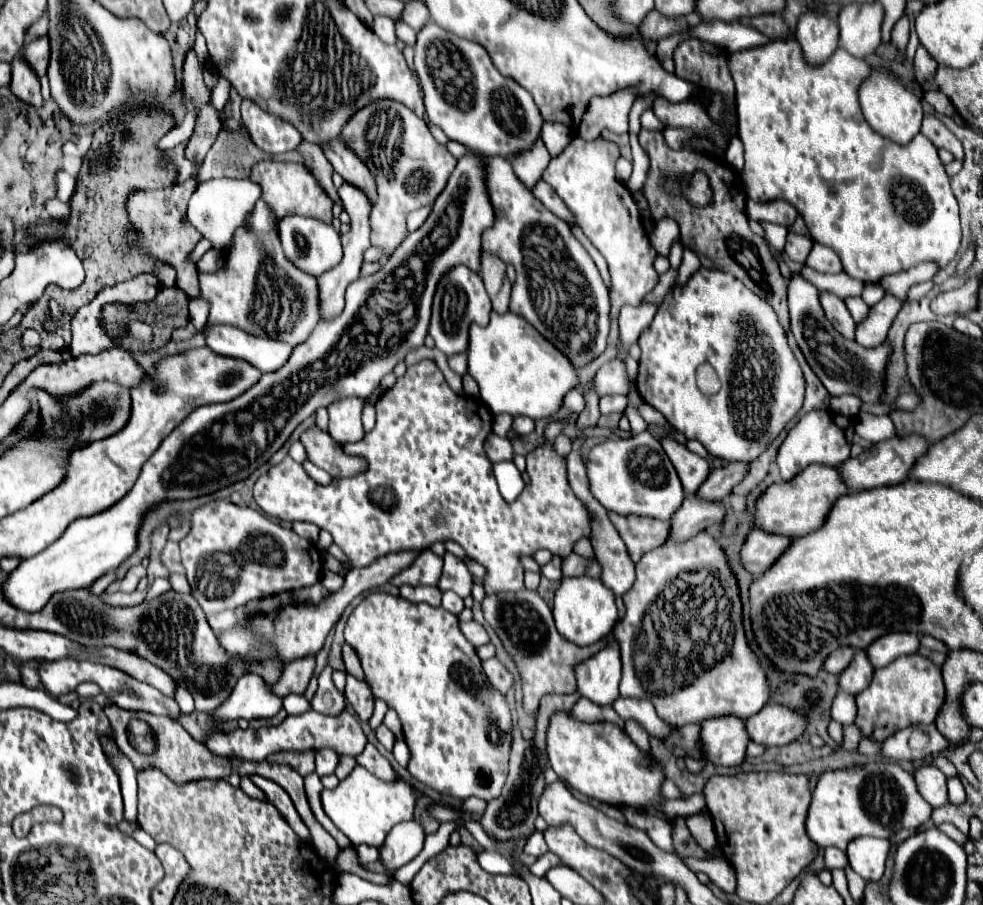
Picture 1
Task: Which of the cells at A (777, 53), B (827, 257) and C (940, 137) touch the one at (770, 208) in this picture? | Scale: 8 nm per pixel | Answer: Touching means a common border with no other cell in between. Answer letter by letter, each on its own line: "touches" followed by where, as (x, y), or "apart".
A: touches (776, 199)
B: apart
C: apart

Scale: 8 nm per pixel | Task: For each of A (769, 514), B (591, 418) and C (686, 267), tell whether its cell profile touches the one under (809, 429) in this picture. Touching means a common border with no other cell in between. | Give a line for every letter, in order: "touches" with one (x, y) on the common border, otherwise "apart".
A: touches (805, 468)
B: apart
C: apart

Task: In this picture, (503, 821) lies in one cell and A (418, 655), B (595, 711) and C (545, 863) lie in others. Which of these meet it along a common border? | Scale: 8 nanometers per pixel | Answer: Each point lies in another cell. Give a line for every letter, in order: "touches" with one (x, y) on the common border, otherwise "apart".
A: touches (507, 766)
B: touches (574, 703)
C: apart

